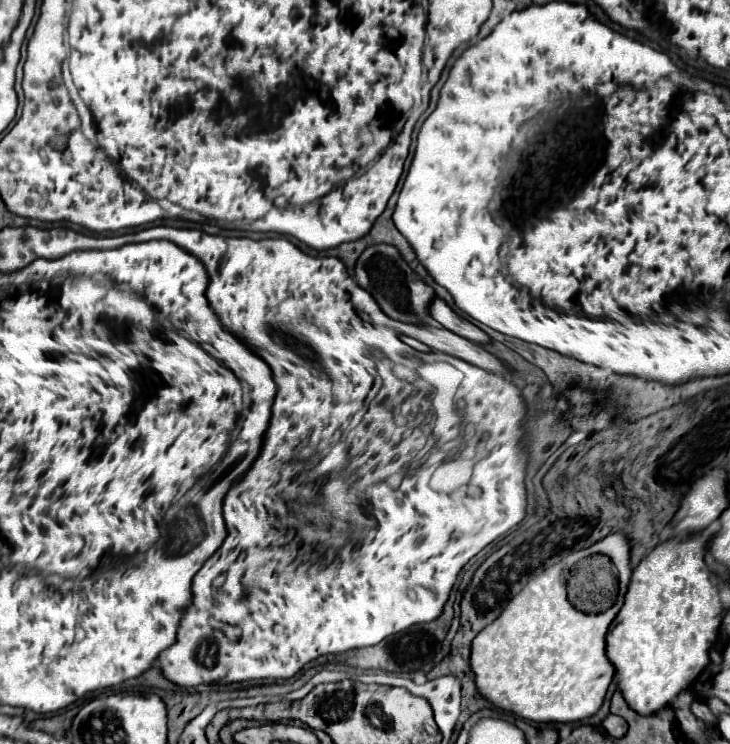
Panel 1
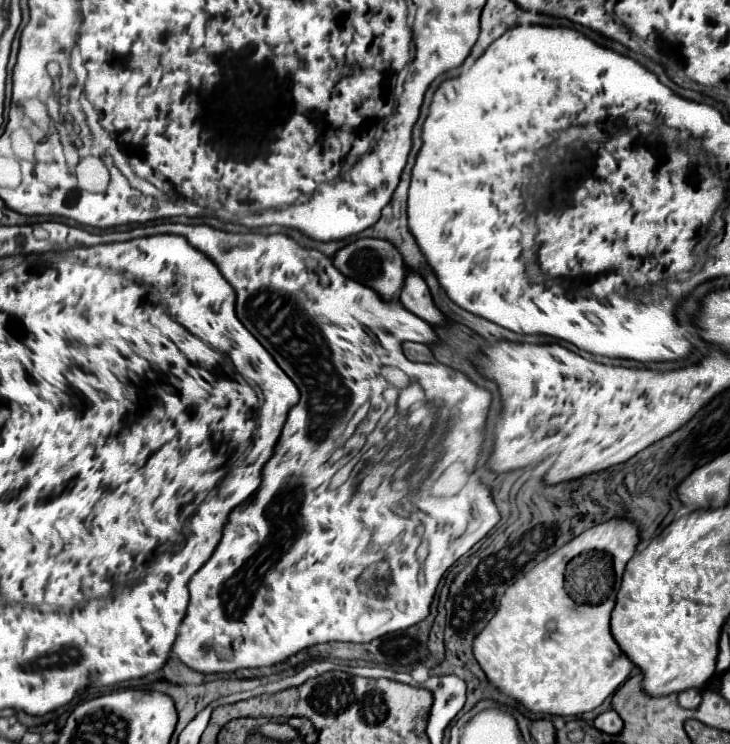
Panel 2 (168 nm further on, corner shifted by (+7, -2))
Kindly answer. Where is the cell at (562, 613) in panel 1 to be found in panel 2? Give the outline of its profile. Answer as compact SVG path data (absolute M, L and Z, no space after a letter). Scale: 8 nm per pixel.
M609 520L585 530L511 584L501 598L499 610L473 642L473 656L487 680L529 712L553 716L577 716L595 710L609 698L633 668L609 632L609 618L625 564L635 554L637 544L639 532L633 522Z

